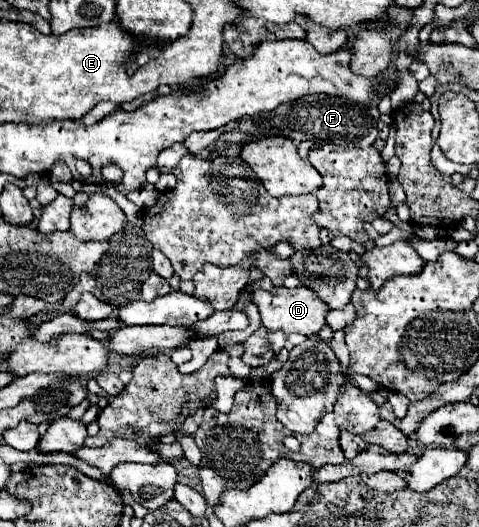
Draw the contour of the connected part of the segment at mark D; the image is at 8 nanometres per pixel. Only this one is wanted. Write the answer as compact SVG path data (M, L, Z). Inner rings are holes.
M299 286L299 288L277 288L273 292L267 292L267 290L253 290L251 294L251 300L253 304L259 308L259 314L261 314L261 322L263 326L269 330L269 332L285 332L287 336L297 332L297 334L305 334L305 336L311 336L311 334L317 334L323 324L325 324L325 314L327 314L327 306L317 298L317 294L305 286Z

